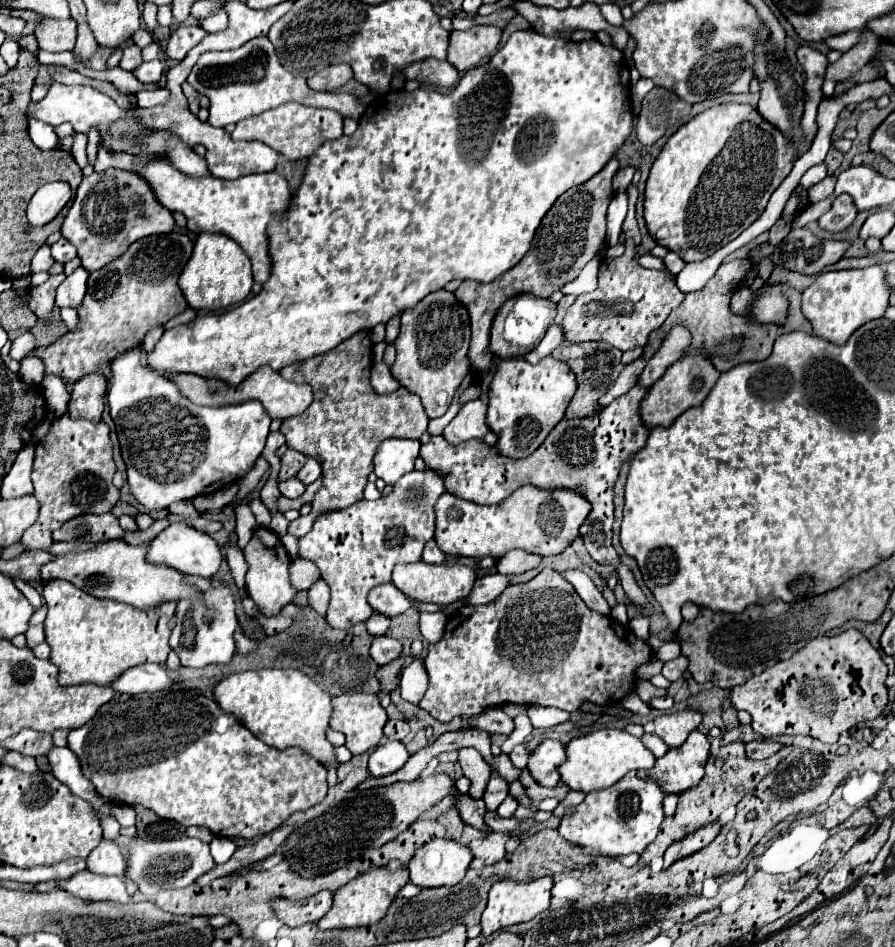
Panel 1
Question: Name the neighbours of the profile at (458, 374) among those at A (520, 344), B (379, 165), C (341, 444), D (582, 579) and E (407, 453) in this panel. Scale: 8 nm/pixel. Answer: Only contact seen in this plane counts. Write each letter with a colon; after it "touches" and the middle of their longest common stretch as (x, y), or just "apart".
A: apart
B: touches (420, 300)
C: touches (418, 397)
D: apart
E: apart

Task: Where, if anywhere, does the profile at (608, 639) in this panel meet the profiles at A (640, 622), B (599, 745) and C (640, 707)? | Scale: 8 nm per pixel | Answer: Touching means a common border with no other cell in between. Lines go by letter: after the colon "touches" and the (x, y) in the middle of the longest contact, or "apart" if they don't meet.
A: touches (636, 635)
B: apart
C: touches (625, 695)

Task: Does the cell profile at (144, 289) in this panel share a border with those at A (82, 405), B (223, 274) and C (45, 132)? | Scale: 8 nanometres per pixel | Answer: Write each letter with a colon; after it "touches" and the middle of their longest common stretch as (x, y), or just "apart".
A: touches (92, 373)
B: touches (182, 272)
C: apart

